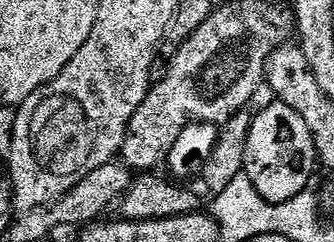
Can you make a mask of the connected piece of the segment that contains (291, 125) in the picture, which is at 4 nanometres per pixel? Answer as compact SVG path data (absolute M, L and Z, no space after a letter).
M273 101L273 104L253 115L253 124L248 131L244 174L254 183L263 198L279 203L308 190L318 165L314 135L297 110L283 102Z

